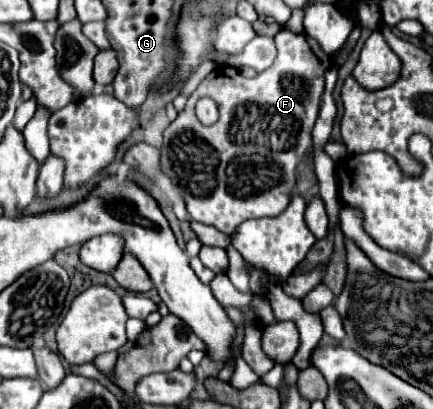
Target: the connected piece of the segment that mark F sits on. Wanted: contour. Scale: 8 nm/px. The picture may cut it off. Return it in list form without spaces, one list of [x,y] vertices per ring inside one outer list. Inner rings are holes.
[[[279,31],[277,35],[279,55],[263,73],[255,77],[243,77],[235,67],[221,65],[211,71],[197,91],[191,93],[185,109],[163,133],[161,169],[169,177],[177,177],[177,185],[187,203],[187,211],[193,221],[213,225],[219,231],[233,235],[241,221],[257,217],[273,217],[289,203],[289,193],[295,185],[295,169],[311,147],[311,129],[319,113],[321,93],[325,89],[323,73],[329,67],[329,55],[305,33]],[[199,97],[215,99],[219,107],[219,121],[215,125],[203,125],[195,115],[195,103]]]

